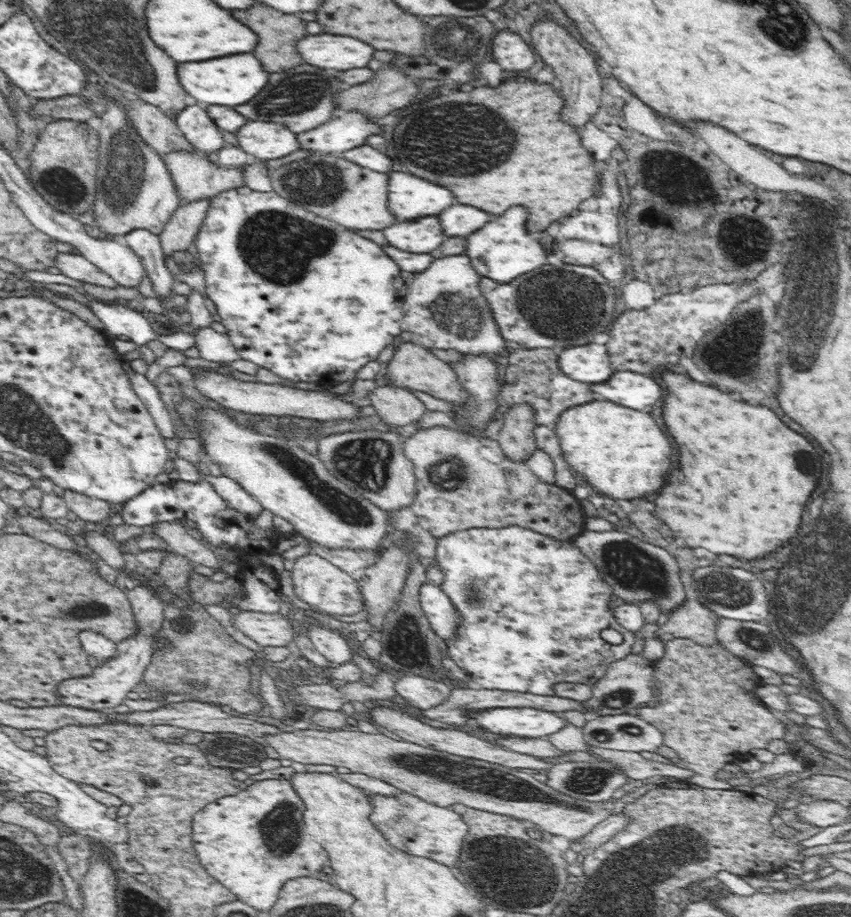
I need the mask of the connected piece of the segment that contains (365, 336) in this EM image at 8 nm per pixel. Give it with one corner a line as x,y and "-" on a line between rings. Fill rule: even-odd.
244,185
238,188
225,190
210,199
210,206
202,226
198,228
195,245
196,257
200,260
205,274
206,294
214,302
218,316
226,327
226,337
230,339
232,346
236,347
239,358
250,360
256,366
267,368
276,376
293,382
341,382
356,380
355,374
370,360
376,360
378,354
394,342
398,334
408,330
404,322
402,306
405,302
406,284
400,276
400,268
388,258
376,242
358,236
356,232
344,230
336,222
330,222
326,218
318,218
316,214
310,214
300,205
282,198
273,190
270,192
258,192

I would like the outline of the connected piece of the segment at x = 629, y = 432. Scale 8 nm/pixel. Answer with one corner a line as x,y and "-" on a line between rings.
594,400
567,409
553,429
560,439
564,460
579,483
589,483
614,500
632,500
662,488
674,466
674,444
646,412

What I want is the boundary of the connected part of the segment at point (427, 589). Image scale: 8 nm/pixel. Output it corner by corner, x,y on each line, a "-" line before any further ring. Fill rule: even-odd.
426,582
419,590
420,606
434,632
445,642
455,637
455,630
460,626
461,614
450,602
449,596
440,585

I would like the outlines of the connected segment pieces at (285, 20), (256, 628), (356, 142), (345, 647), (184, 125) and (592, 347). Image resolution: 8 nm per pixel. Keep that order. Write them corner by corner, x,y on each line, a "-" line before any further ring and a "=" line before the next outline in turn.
256,4
256,6
248,8
248,10
230,12
230,14
234,14
234,18
238,18
240,22
246,22
258,34
260,44
254,50
254,54
260,58
262,66
268,72
290,70
294,66
304,64
302,58
298,56
298,52
294,52
294,42
298,42
300,38
308,36
308,30
306,30
306,22
304,20
296,18
294,14
278,14
278,10
270,10
270,6
262,6
262,4
=
241,611
239,614
232,615
231,622
235,628
249,636
260,647
293,647
297,628
292,624
291,614
282,617
280,613
=
346,111
316,128
296,134
296,138
300,148
324,155
341,155
347,150
366,145
368,136
382,134
380,124
360,111
=
307,624
307,635
318,652
330,662
340,665
348,663
354,658
355,646
339,633
324,629
324,627
=
200,103
186,105
174,119
186,140
201,154
216,154
217,150
226,146
218,125
=
596,343
564,348
558,356
558,367
571,379
589,385
602,384
615,373
608,347

